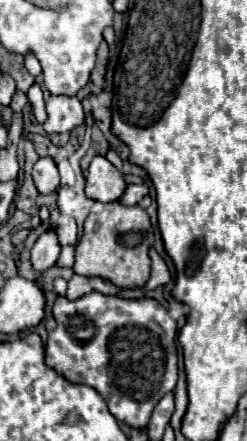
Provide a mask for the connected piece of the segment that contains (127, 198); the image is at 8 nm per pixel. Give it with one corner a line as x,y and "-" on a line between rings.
130,184
130,186
124,190
124,194
118,198
118,202
124,204
124,206
134,206
134,204
138,204
146,194
148,194
148,186
146,186
146,184

